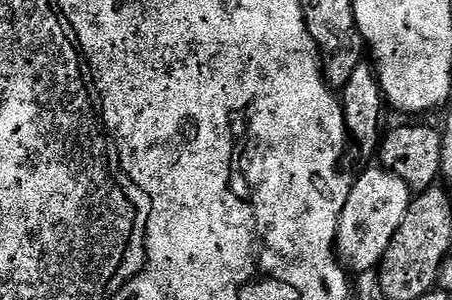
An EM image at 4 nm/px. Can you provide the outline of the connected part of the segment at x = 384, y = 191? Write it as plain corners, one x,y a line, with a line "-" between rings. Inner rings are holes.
365,170
361,179
350,185
347,204
343,204
337,229
337,256
346,271
359,275
380,267
381,257
387,252
391,236
395,236
399,224
403,224
410,201
409,186
390,170

